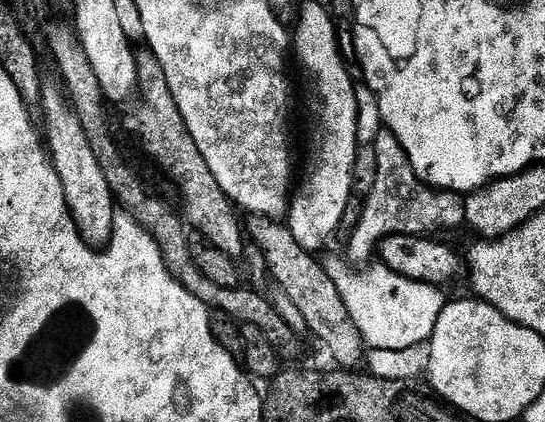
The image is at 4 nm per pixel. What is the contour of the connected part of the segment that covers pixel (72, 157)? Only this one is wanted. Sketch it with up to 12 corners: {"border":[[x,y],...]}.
{"border":[[46,90],[47,154],[85,247],[113,239],[113,190],[76,111]]}

